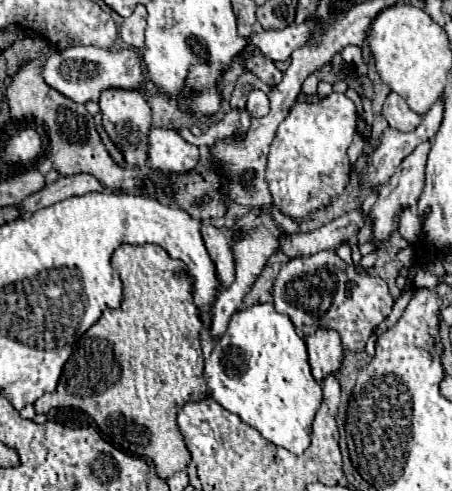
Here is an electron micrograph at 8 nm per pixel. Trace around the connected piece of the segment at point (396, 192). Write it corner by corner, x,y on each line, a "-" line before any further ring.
426,140
422,144
418,144
414,148
412,154
408,154
402,164
398,166
398,170
394,172
394,176
388,180
388,184
384,184
384,188
378,190
378,200
370,212
370,218
376,220
374,222
374,244
380,246
388,240
388,236
396,230
396,214
404,208
404,206
412,206
418,202
422,190
424,190
424,168
426,168
426,156
428,150
432,146
432,140

